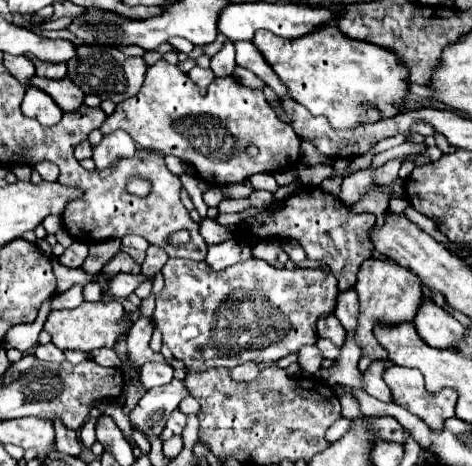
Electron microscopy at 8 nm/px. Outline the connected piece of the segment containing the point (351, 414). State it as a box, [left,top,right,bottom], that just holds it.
[339,394,363,420]

